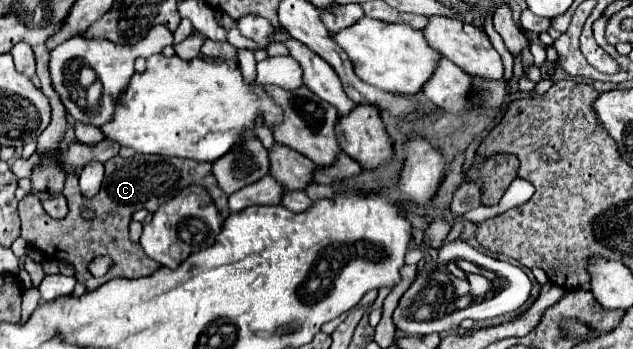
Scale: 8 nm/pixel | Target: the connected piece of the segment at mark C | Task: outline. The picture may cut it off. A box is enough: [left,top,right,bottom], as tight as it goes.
[18,153,228,291]

